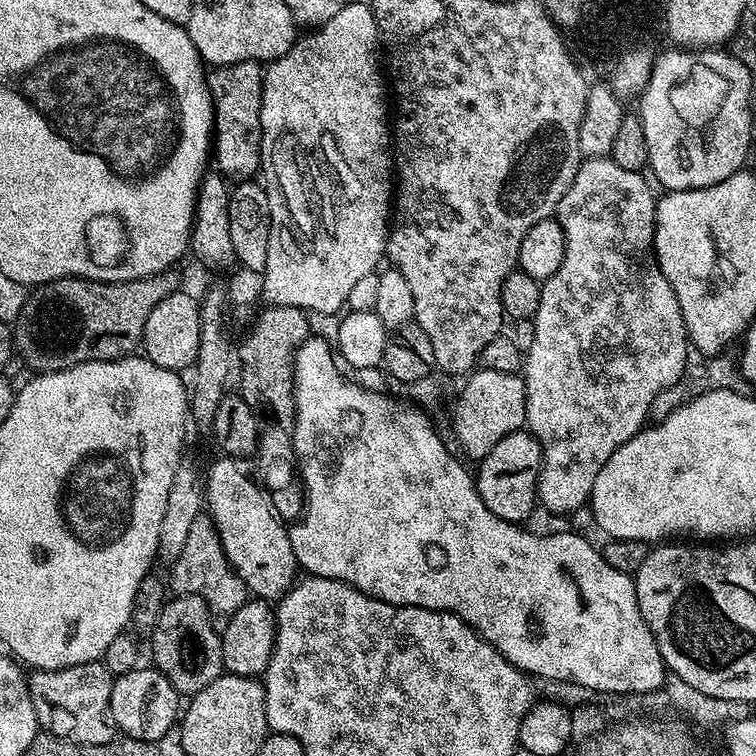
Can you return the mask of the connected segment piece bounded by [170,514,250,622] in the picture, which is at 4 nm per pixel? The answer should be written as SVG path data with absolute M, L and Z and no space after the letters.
M202 514L198 518L194 518L194 522L190 522L190 534L186 537L186 543L182 546L182 554L178 554L176 563L171 565L172 580L170 576L170 588L173 593L181 596L197 596L206 602L209 612L217 621L226 622L236 613L238 606L242 606L250 599L248 587L242 582L242 578L238 578L238 574L224 556L224 552L220 549L220 539L216 533L216 527L212 521L212 517Z

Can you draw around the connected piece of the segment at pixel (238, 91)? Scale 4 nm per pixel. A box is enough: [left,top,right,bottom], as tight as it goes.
[206,60,265,182]

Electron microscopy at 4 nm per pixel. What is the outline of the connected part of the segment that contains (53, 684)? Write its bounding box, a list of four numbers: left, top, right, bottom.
[28,660,114,746]

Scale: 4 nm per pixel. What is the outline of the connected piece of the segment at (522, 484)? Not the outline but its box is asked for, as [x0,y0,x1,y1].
[475,430,542,522]

